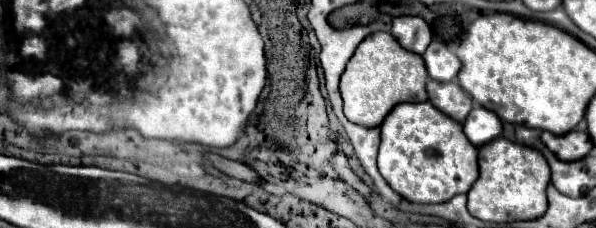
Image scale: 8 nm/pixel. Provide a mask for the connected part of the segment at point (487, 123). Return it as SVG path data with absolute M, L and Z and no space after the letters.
M475 107L469 113L469 119L465 121L463 131L475 147L481 147L501 135L503 121L493 111L487 111L483 107Z

